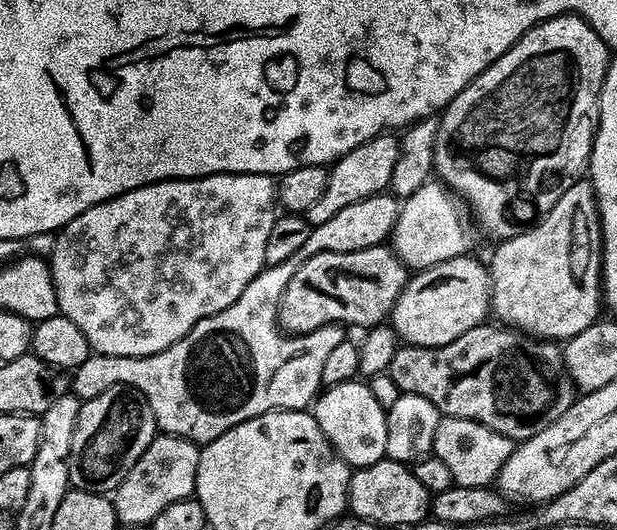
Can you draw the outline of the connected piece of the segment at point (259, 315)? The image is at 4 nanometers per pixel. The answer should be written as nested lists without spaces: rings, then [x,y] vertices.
[[[384,193],[341,209],[337,217],[329,217],[329,221],[325,221],[320,227],[312,227],[305,245],[301,245],[299,252],[289,257],[289,261],[281,261],[281,265],[272,267],[264,266],[259,276],[249,281],[241,297],[237,297],[231,307],[205,317],[185,338],[178,339],[169,349],[145,357],[113,357],[93,353],[70,376],[70,390],[76,399],[82,401],[97,397],[114,387],[130,389],[142,395],[143,400],[151,407],[155,426],[162,434],[176,435],[178,439],[187,439],[196,445],[212,443],[229,429],[270,411],[308,410],[323,387],[321,369],[325,369],[329,353],[333,353],[337,345],[345,342],[344,328],[339,325],[322,327],[307,335],[290,336],[279,326],[281,297],[289,281],[293,281],[293,273],[297,273],[297,269],[309,256],[322,251],[360,251],[386,244],[395,229],[400,206],[400,200],[394,195]]]

